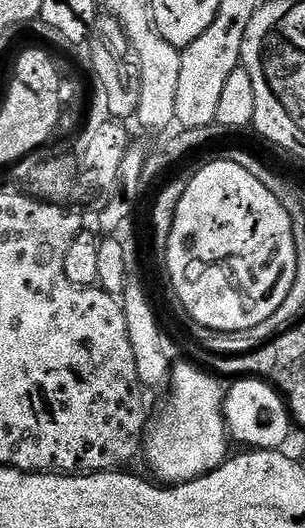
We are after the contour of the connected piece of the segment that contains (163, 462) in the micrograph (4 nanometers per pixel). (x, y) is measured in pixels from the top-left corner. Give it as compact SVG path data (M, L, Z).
M179 364L172 368L169 378L171 398L167 401L167 410L156 421L155 418L148 420L143 431L142 460L147 460L148 467L155 472L154 480L167 487L204 477L229 456L229 432L224 417L225 389L214 381L216 378L210 372L200 369Z

